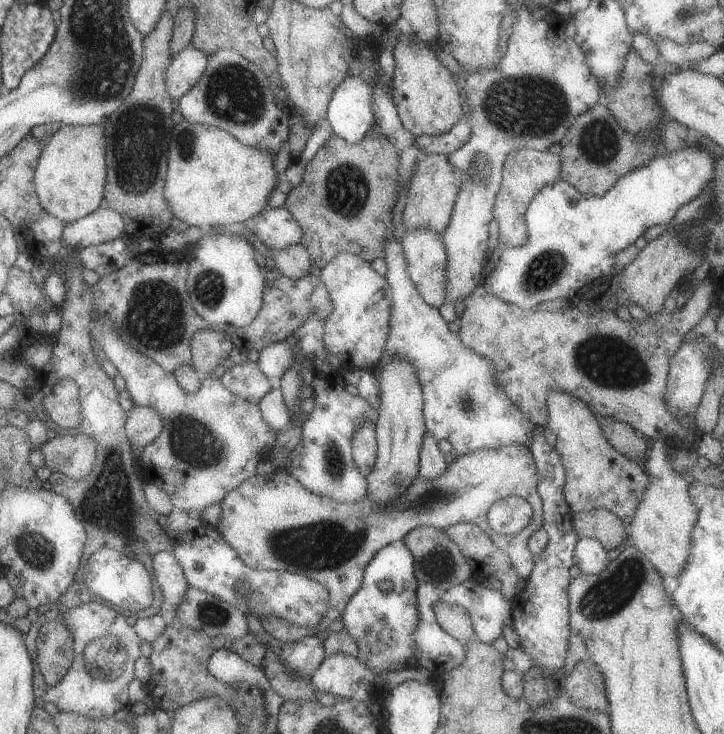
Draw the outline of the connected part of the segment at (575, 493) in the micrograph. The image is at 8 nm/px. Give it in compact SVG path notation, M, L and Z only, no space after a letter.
M551 389L547 392L544 404L545 427L555 435L554 448L564 469L565 484L562 494L567 507L572 513L606 509L627 526L646 488L646 473L639 464L628 460L607 443L595 414L591 413L581 400L567 392Z

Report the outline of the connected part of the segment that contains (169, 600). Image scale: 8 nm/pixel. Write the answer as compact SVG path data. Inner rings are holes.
M160 551L152 557L152 578L163 596L163 602L177 607L188 590L181 566L171 553Z

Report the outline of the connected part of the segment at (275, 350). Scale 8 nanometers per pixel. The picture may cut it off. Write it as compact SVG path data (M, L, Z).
M280 341L259 351L257 364L271 382L272 388L279 388L281 376L293 365L294 351L287 341Z

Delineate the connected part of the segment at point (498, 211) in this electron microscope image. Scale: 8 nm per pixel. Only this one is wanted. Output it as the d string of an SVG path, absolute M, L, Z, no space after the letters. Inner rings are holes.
M522 149L507 154L502 165L502 178L499 191L494 197L493 217L498 225L498 243L505 247L521 247L527 243L525 212L532 197L547 184L560 178L559 156L547 149Z

